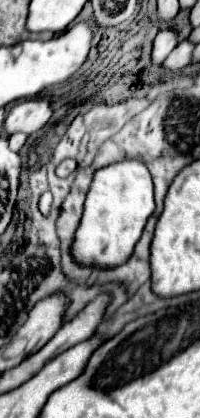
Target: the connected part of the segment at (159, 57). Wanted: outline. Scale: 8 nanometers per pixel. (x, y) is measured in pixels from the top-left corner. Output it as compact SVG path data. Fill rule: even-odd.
M162 30L158 32L152 48L152 62L162 64L166 56L176 48L176 32L174 30Z

